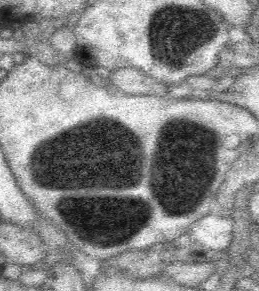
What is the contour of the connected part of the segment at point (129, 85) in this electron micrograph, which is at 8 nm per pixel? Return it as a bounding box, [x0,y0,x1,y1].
[106,68,168,98]

